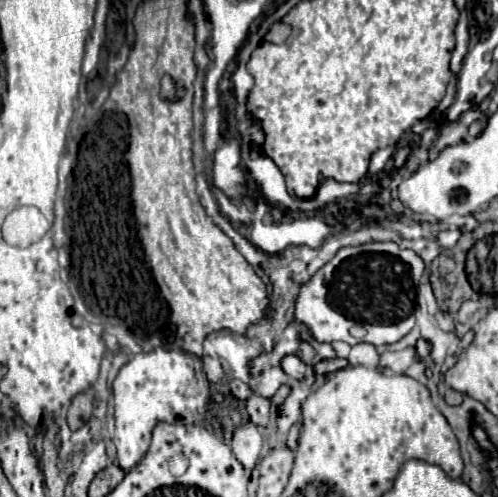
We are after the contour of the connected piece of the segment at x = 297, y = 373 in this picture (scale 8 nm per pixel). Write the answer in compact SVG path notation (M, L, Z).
M295 355L285 357L285 359L281 361L281 367L283 367L283 371L285 371L289 377L293 377L293 379L297 379L297 381L303 381L303 379L305 379L307 365L305 365L299 357L295 357Z

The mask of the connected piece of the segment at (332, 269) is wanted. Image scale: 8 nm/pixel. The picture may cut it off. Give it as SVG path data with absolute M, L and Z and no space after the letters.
M365 243L359 247L343 247L325 267L321 267L307 285L301 287L297 305L295 305L295 319L305 323L313 337L323 343L345 341L351 347L359 343L391 345L403 339L415 325L415 299L417 299L417 285L423 275L423 259L409 249L399 249L397 243Z

